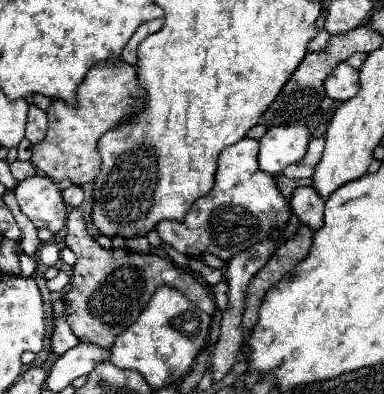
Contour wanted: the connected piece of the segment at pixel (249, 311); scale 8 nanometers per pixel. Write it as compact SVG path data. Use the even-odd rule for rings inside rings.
M301 225L297 229L297 233L277 249L275 257L269 259L269 263L251 279L253 283L247 289L247 305L243 311L243 327L253 329L257 323L257 313L261 307L261 301L265 297L265 293L283 279L283 275L291 269L295 269L295 265L299 265L311 247L311 239L313 239L313 231L305 225Z

